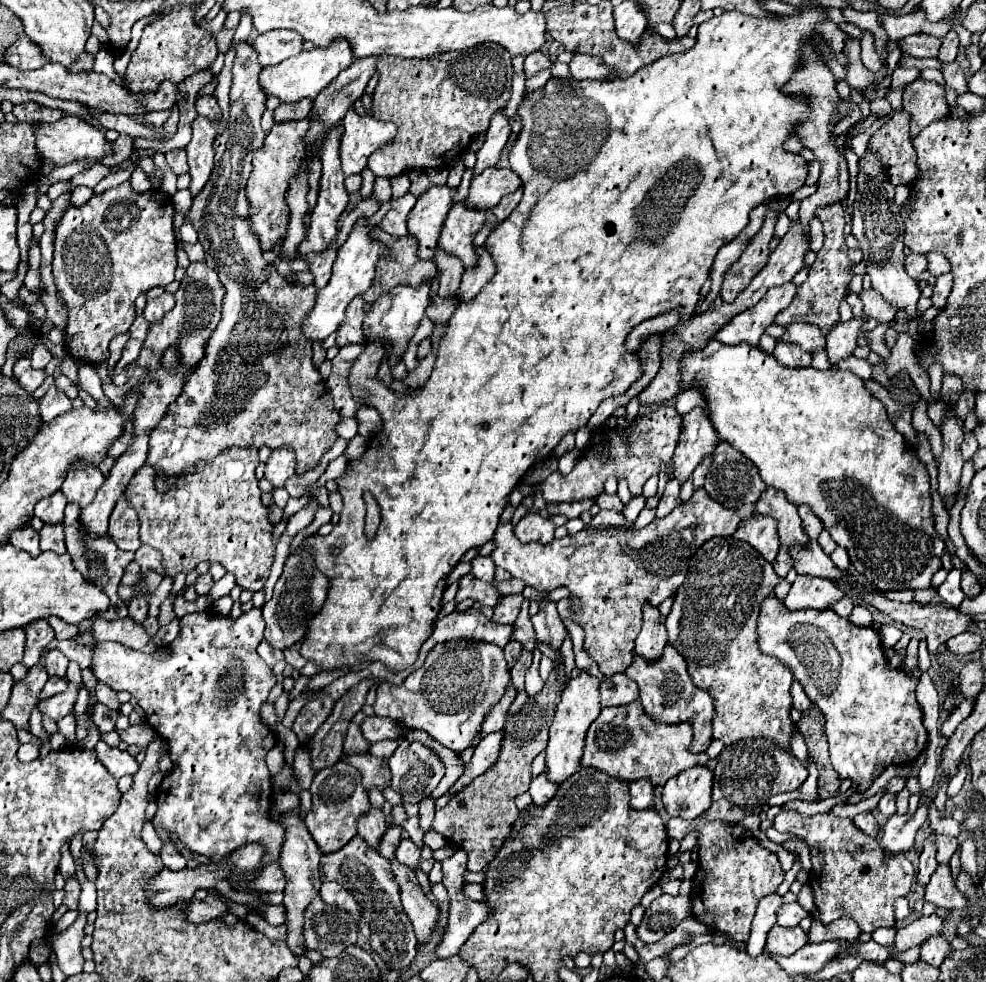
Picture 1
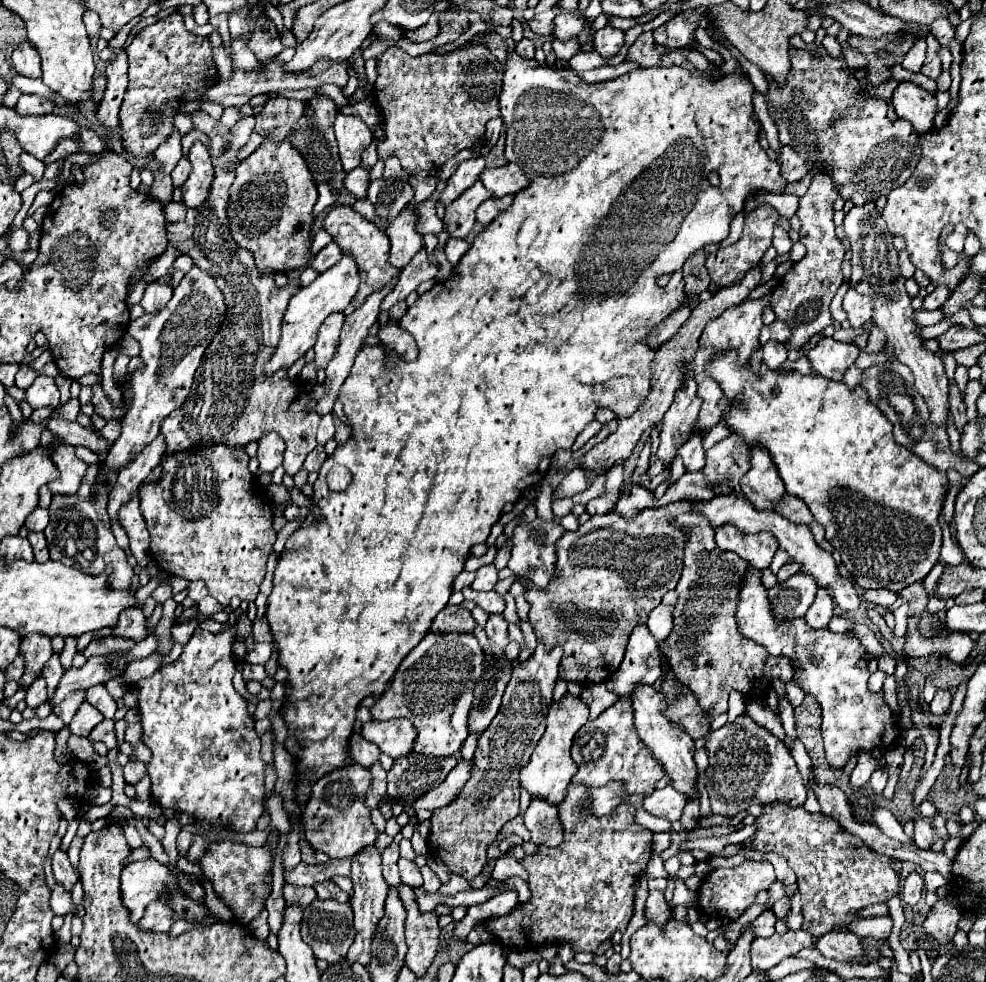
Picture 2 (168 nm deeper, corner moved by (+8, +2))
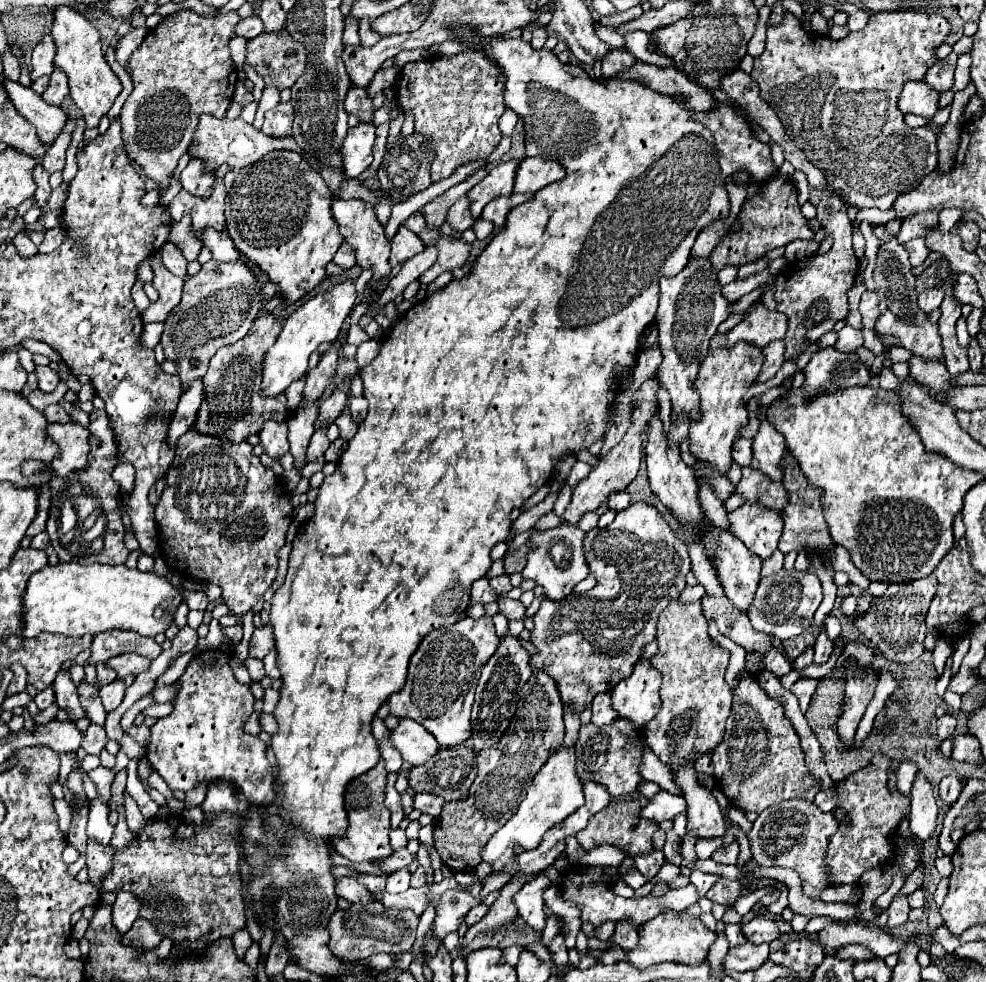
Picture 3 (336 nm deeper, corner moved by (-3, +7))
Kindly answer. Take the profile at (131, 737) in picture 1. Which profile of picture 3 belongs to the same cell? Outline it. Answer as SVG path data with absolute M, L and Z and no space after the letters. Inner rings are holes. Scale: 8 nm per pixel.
M90 724L88 730L84 732L84 752L86 754L100 754L106 746L108 738L106 738L106 732L104 732L104 726L98 726L98 724Z

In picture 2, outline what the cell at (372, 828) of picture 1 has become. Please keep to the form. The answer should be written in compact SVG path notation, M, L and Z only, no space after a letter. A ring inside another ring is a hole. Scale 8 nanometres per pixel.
M375 845L365 847L361 853L351 857L353 869L351 869L351 879L353 879L353 899L351 899L351 907L355 913L355 939L353 945L347 953L349 961L357 961L367 965L371 959L371 937L373 937L373 929L377 925L377 921L383 915L383 905L387 899L387 889L389 885L385 883L383 875L381 875L381 853L377 851Z

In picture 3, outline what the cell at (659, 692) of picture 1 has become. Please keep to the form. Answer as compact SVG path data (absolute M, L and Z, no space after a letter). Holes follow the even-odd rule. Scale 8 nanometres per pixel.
M692 764L682 766L674 774L674 780L684 790L684 800L688 804L686 832L696 840L724 836L726 830L724 814L714 794L696 782L696 768Z

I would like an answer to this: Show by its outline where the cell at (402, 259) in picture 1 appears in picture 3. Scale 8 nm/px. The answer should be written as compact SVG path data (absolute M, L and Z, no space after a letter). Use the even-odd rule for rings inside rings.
M334 200L332 202L332 216L340 226L340 234L344 236L344 242L352 246L352 250L356 252L358 264L362 266L362 270L370 268L374 272L374 280L368 282L366 292L362 302L368 304L372 300L372 292L374 292L374 284L390 274L390 264L388 264L388 256L390 256L390 242L384 236L384 226L378 222L376 214L374 214L374 206L362 200Z

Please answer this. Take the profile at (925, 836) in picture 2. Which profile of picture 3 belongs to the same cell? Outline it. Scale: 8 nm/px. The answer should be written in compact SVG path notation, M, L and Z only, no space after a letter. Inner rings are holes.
M916 774L914 778L912 790L910 790L910 804L912 804L910 832L920 840L930 840L936 828L938 806L932 794L932 786L922 774Z

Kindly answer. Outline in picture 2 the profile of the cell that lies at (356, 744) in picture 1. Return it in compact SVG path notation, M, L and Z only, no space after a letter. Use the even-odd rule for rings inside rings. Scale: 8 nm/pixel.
M353 733L349 737L349 747L347 747L347 757L351 757L351 761L363 765L363 767L369 767L371 763L375 763L379 759L379 749L377 745L365 741L359 733Z

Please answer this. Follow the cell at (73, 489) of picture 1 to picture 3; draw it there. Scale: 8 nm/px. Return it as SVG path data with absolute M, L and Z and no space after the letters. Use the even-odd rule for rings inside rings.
M74 422L48 424L48 436L60 448L60 458L52 462L52 470L56 476L66 478L70 472L78 472L86 466L86 456L90 452L86 428Z

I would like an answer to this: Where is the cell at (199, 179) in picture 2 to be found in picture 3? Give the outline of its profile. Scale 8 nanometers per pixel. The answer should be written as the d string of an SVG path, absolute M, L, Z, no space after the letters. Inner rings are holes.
M216 180L216 186L208 200L195 196L183 198L182 190L168 206L172 222L180 222L182 216L190 214L192 230L196 232L196 236L202 236L206 228L224 230L224 198L226 198L226 188L222 180Z

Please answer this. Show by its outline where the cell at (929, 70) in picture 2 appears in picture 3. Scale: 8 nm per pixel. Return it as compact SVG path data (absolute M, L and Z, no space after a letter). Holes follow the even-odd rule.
M952 52L946 60L938 60L926 74L926 82L928 86L932 86L938 94L946 92L952 88L952 80L954 80L954 68L956 68L956 54Z

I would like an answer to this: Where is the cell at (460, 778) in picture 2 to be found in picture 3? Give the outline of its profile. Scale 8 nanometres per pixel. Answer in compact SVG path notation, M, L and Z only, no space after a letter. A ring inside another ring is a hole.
M416 794L414 796L414 808L420 810L422 814L430 814L432 818L436 818L442 812L444 800L432 794Z

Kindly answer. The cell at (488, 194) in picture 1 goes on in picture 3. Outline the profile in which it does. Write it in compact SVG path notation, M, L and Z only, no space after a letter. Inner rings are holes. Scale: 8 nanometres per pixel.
M540 156L524 158L516 172L514 192L534 194L544 186L562 180L564 176L566 176L566 172L564 172L562 164L552 158L540 158Z

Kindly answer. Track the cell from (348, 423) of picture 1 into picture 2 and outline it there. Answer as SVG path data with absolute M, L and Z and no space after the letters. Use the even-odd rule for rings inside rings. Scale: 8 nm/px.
M327 413L323 415L321 423L319 423L319 431L317 431L317 441L321 445L325 445L329 439L333 438L335 435L335 423L333 423L333 413Z

